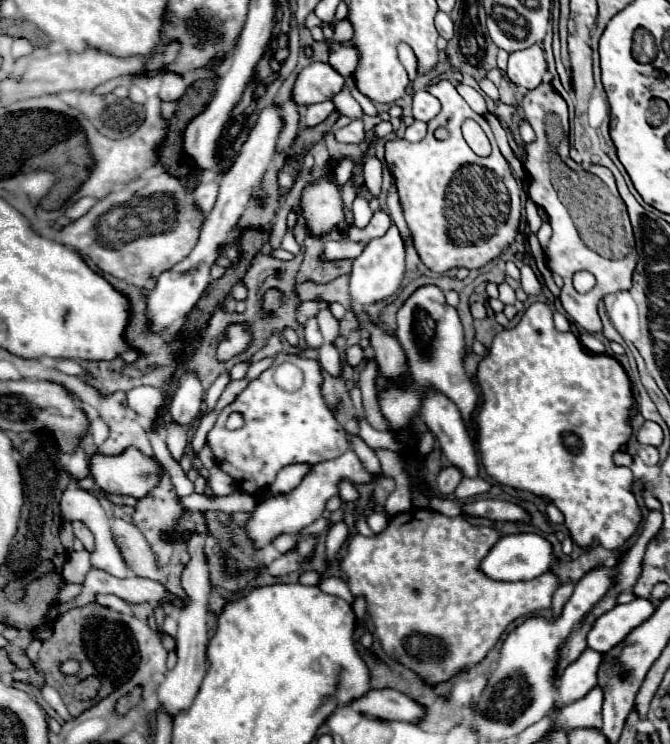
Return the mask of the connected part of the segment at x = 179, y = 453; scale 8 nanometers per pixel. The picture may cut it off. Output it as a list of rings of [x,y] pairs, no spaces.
[[[169,425],[169,433],[167,433],[167,449],[171,453],[171,457],[179,463],[181,457],[185,455],[185,447],[189,443],[189,433],[187,429],[179,429],[179,425]]]

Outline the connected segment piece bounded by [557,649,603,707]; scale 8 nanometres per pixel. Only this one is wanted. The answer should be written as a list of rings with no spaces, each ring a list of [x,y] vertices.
[[[585,649],[581,657],[563,671],[561,679],[557,681],[557,707],[561,707],[565,701],[575,701],[589,693],[589,689],[597,683],[597,671],[601,661],[603,653],[595,649]]]

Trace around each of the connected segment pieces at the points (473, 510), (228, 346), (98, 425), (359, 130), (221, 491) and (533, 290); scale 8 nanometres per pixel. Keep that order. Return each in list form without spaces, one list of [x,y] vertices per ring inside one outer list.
[[[479,499],[469,505],[463,505],[463,513],[487,517],[491,521],[531,521],[531,515],[511,501],[501,499]]]
[[[231,325],[231,327],[227,329],[227,339],[221,341],[221,345],[219,345],[219,349],[217,349],[217,359],[219,359],[219,361],[231,359],[233,355],[241,353],[241,351],[249,345],[249,341],[251,341],[251,337],[249,337],[249,333],[247,333],[245,327],[241,327],[241,325]]]
[[[93,419],[91,421],[91,435],[93,435],[95,445],[101,445],[109,437],[109,427],[101,419]]]
[[[351,121],[347,127],[335,131],[335,135],[337,135],[337,141],[341,143],[363,143],[367,139],[363,121]]]
[[[213,467],[209,471],[209,479],[211,479],[211,487],[213,487],[213,491],[217,495],[231,495],[233,491],[237,491],[233,477],[227,475],[227,473],[223,473],[219,467]]]
[[[521,265],[521,287],[527,295],[533,295],[533,297],[543,293],[543,285],[531,265]]]

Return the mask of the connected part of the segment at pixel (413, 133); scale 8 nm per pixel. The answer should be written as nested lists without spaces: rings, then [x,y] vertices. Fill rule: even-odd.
[[[415,121],[411,127],[405,131],[407,141],[421,141],[427,135],[427,123],[425,121]]]

